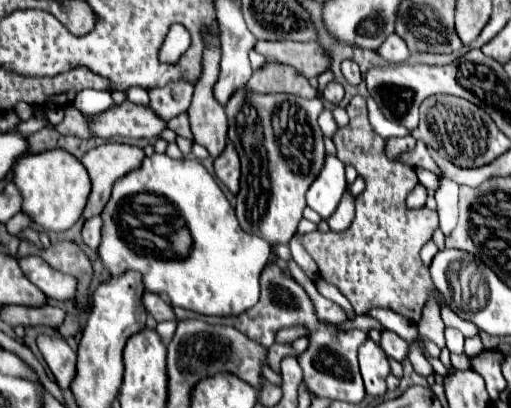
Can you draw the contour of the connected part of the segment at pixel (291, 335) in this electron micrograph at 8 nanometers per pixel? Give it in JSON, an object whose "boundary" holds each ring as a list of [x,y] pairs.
{"boundary":[[[288,327],[288,329],[282,329],[282,331],[278,331],[278,335],[276,335],[276,341],[278,343],[292,343],[292,341],[296,341],[298,337],[304,337],[304,335],[308,335],[308,329],[304,329],[304,327]]]}

